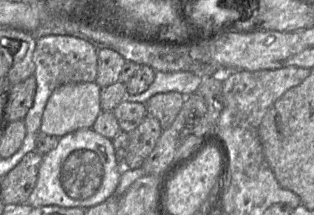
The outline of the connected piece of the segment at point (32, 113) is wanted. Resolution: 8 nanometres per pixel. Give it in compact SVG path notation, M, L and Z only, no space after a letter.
M48 35L36 39L34 52L36 92L34 101L23 121L26 132L37 134L45 105L52 92L67 83L94 82L97 76L98 48L91 42L72 36Z

